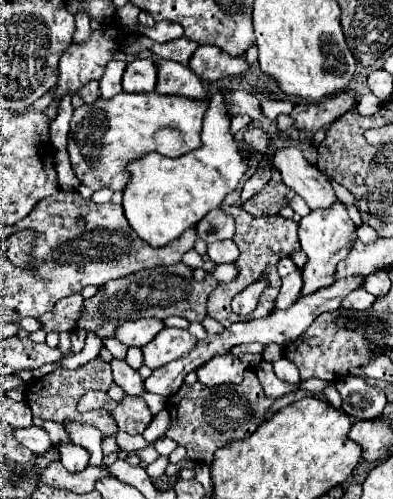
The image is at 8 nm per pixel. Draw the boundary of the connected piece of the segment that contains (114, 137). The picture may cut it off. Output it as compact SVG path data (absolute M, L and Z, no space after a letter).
M157 91L151 93L119 93L111 99L97 99L95 103L85 103L83 107L75 109L71 117L71 129L67 135L67 151L71 159L71 167L79 181L93 191L99 191L103 187L111 191L123 191L127 175L125 165L137 157L143 157L151 151L163 153L165 157L181 157L197 147L201 147L201 125L203 125L203 113L207 109L209 101L193 101L185 97L167 97L159 95Z

